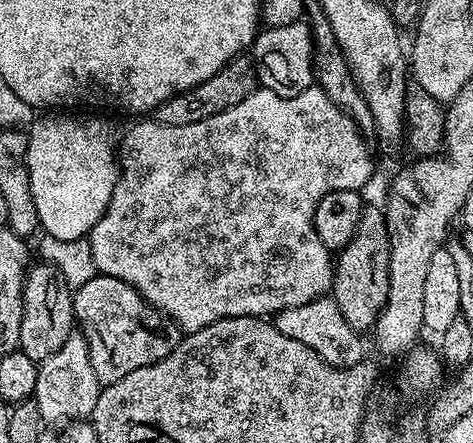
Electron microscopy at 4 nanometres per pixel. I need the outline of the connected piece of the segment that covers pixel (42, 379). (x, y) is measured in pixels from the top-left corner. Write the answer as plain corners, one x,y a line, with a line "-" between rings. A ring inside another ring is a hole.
73,331
66,339
66,343
62,343
62,347
58,347
58,351
54,351
54,355
50,355
44,361
39,362
39,367
34,399
38,403
38,411
45,423
56,427
61,423
71,423
91,418
94,407
98,403
98,395
102,386
98,375
94,375
94,367
90,367
90,351
83,333

